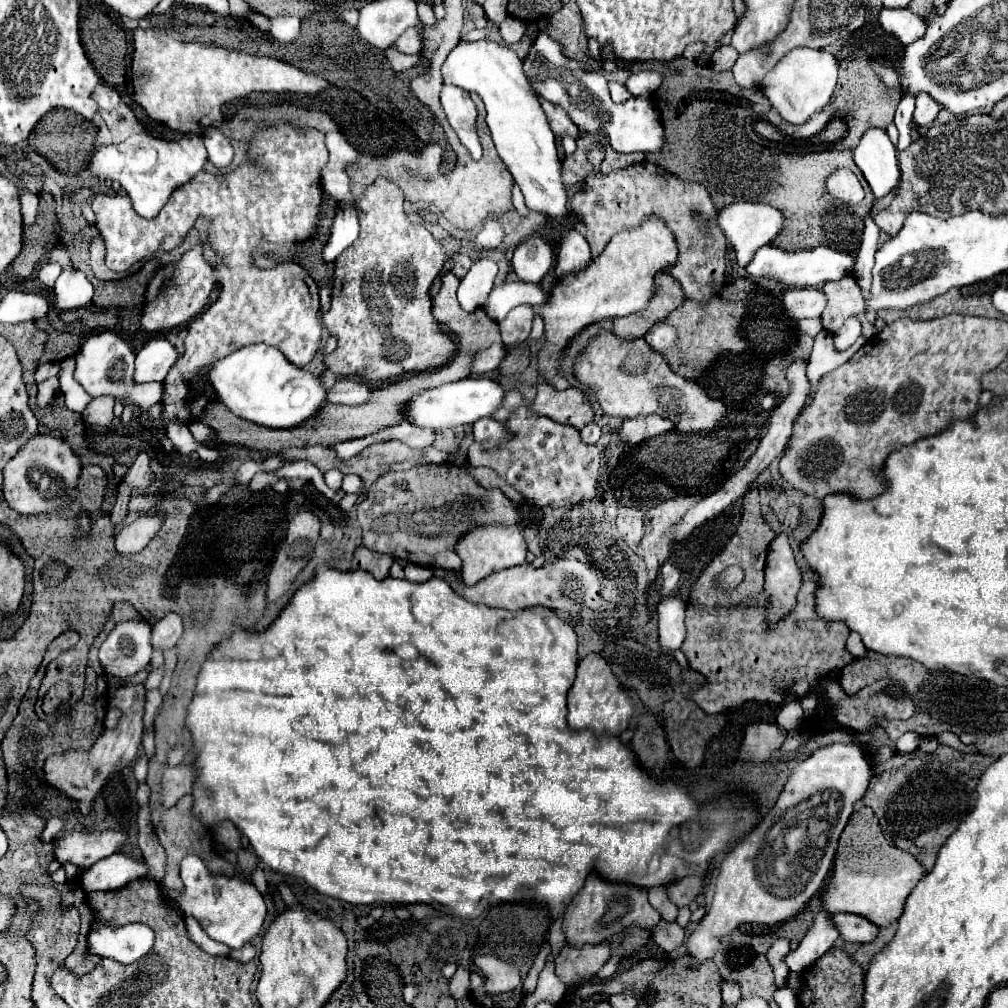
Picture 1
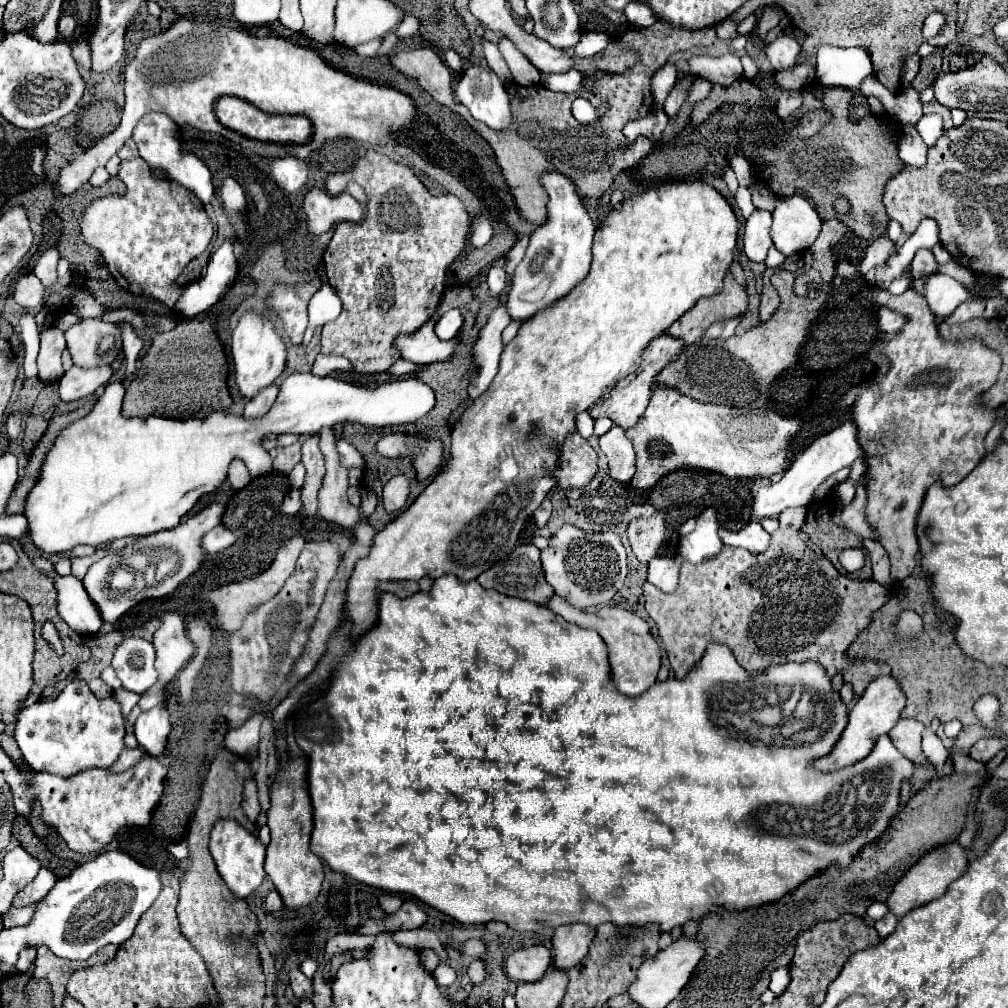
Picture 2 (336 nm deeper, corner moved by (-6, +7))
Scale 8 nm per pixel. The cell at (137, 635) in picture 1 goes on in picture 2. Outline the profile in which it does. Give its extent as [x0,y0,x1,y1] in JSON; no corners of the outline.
[112,637,158,693]

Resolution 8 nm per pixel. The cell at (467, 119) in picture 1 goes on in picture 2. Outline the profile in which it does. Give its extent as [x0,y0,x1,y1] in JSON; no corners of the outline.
[456,65,512,129]

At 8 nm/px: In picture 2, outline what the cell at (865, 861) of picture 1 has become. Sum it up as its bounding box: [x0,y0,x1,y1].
[888,843,968,917]

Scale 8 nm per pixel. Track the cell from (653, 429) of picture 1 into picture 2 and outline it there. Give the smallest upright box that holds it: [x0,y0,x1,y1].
[600,425,636,483]

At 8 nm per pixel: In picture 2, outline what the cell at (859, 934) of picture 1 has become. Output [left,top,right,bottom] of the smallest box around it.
[874,913,898,939]

